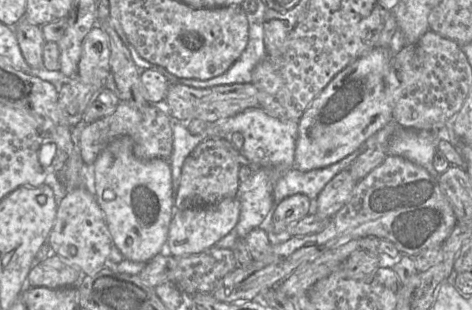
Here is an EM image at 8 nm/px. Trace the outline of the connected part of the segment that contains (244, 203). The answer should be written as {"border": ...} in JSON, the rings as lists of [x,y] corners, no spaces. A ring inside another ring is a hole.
{"border":[[[251,108],[233,117],[217,120],[215,124],[225,133],[241,133],[244,138],[242,155],[249,161],[253,170],[251,177],[240,181],[235,198],[240,203],[238,223],[231,232],[243,239],[251,230],[260,228],[274,207],[273,191],[277,181],[293,169],[298,120],[272,117],[261,108]]]}

